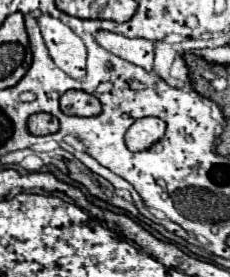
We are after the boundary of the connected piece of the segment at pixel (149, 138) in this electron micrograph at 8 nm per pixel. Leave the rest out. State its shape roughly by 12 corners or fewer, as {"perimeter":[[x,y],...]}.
{"perimeter":[[140,118],[126,132],[130,152],[148,150],[166,132],[160,118]]}

